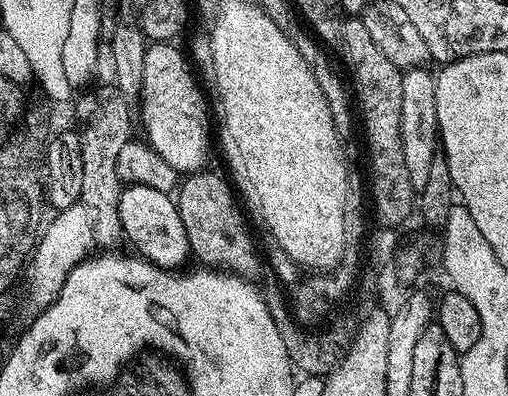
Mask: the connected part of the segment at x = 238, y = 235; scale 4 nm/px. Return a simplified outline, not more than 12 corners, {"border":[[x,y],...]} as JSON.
{"border":[[211,168],[178,183],[191,254],[240,276],[260,269],[231,186]]}

